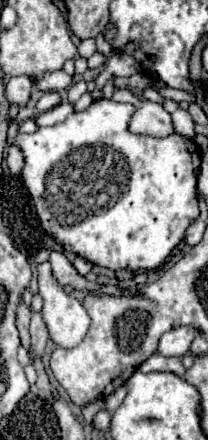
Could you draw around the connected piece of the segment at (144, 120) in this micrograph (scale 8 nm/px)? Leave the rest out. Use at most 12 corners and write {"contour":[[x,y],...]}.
{"contour":[[140,100],[130,130],[146,136],[174,134],[172,116],[158,102]]}

